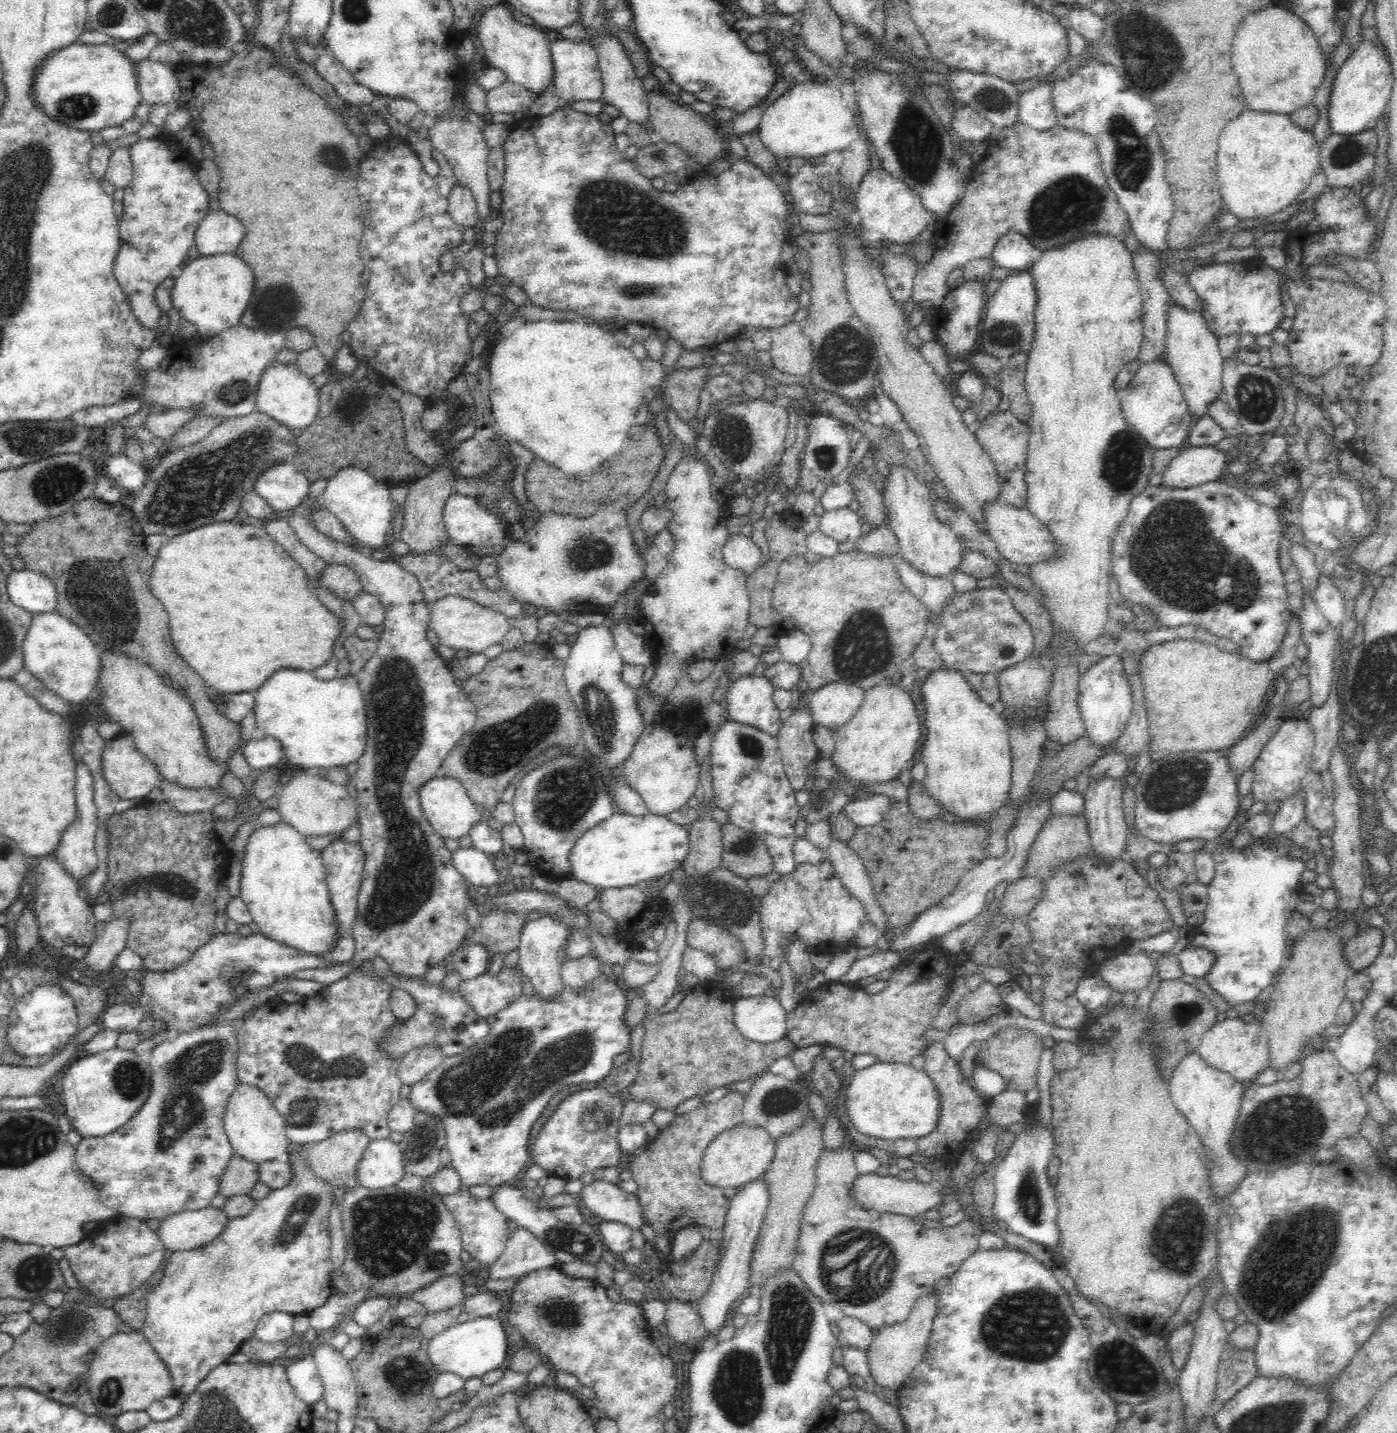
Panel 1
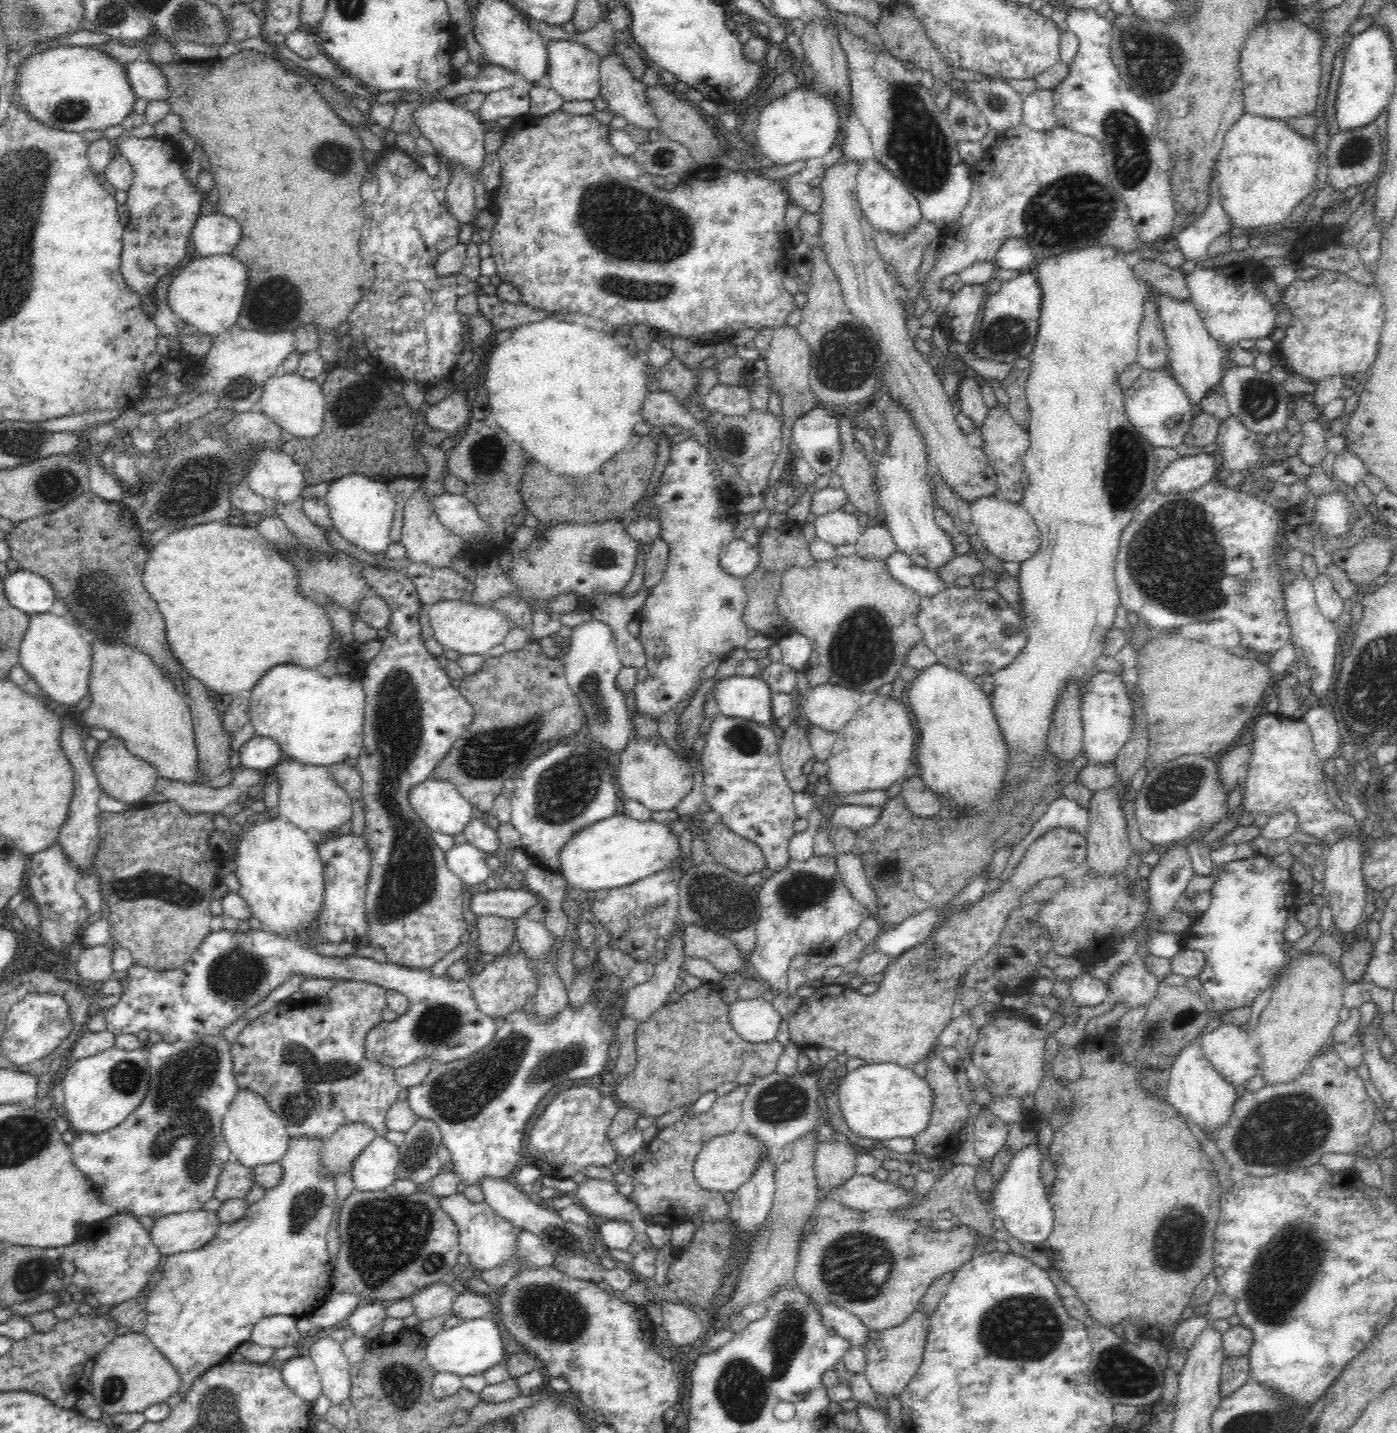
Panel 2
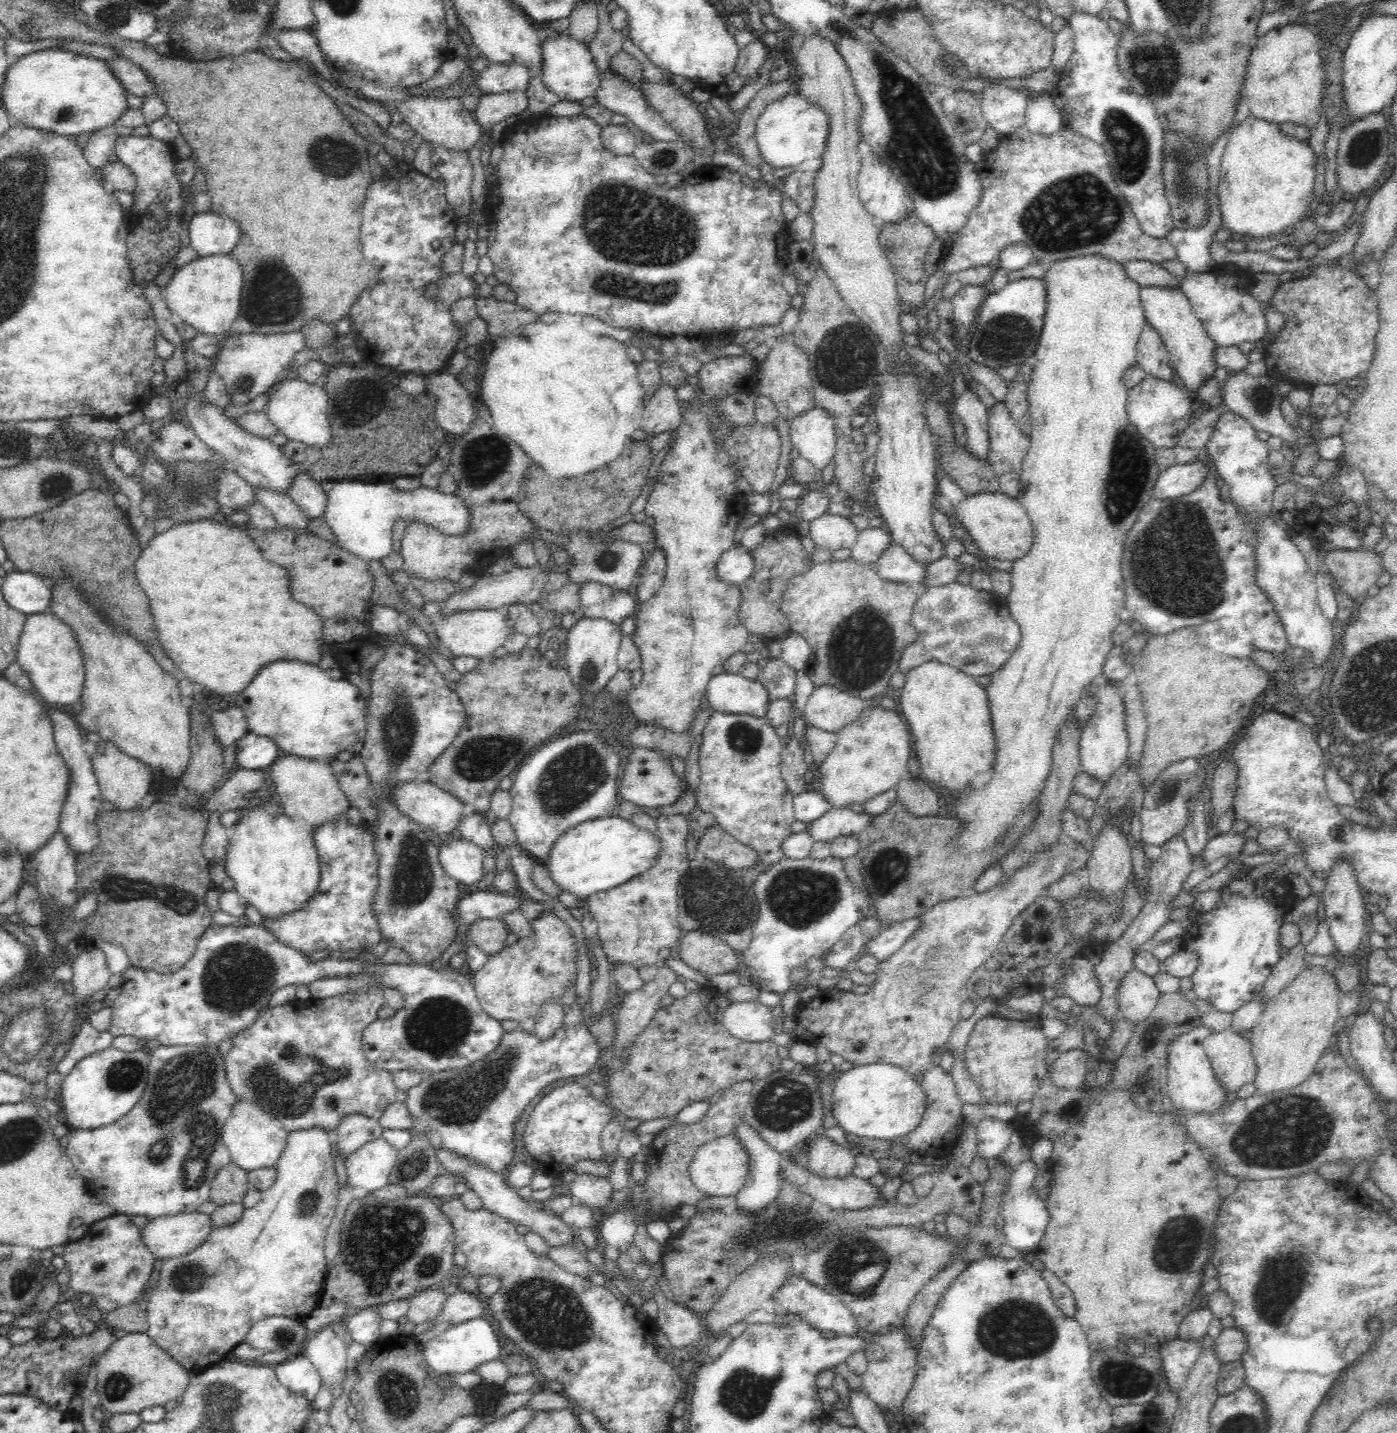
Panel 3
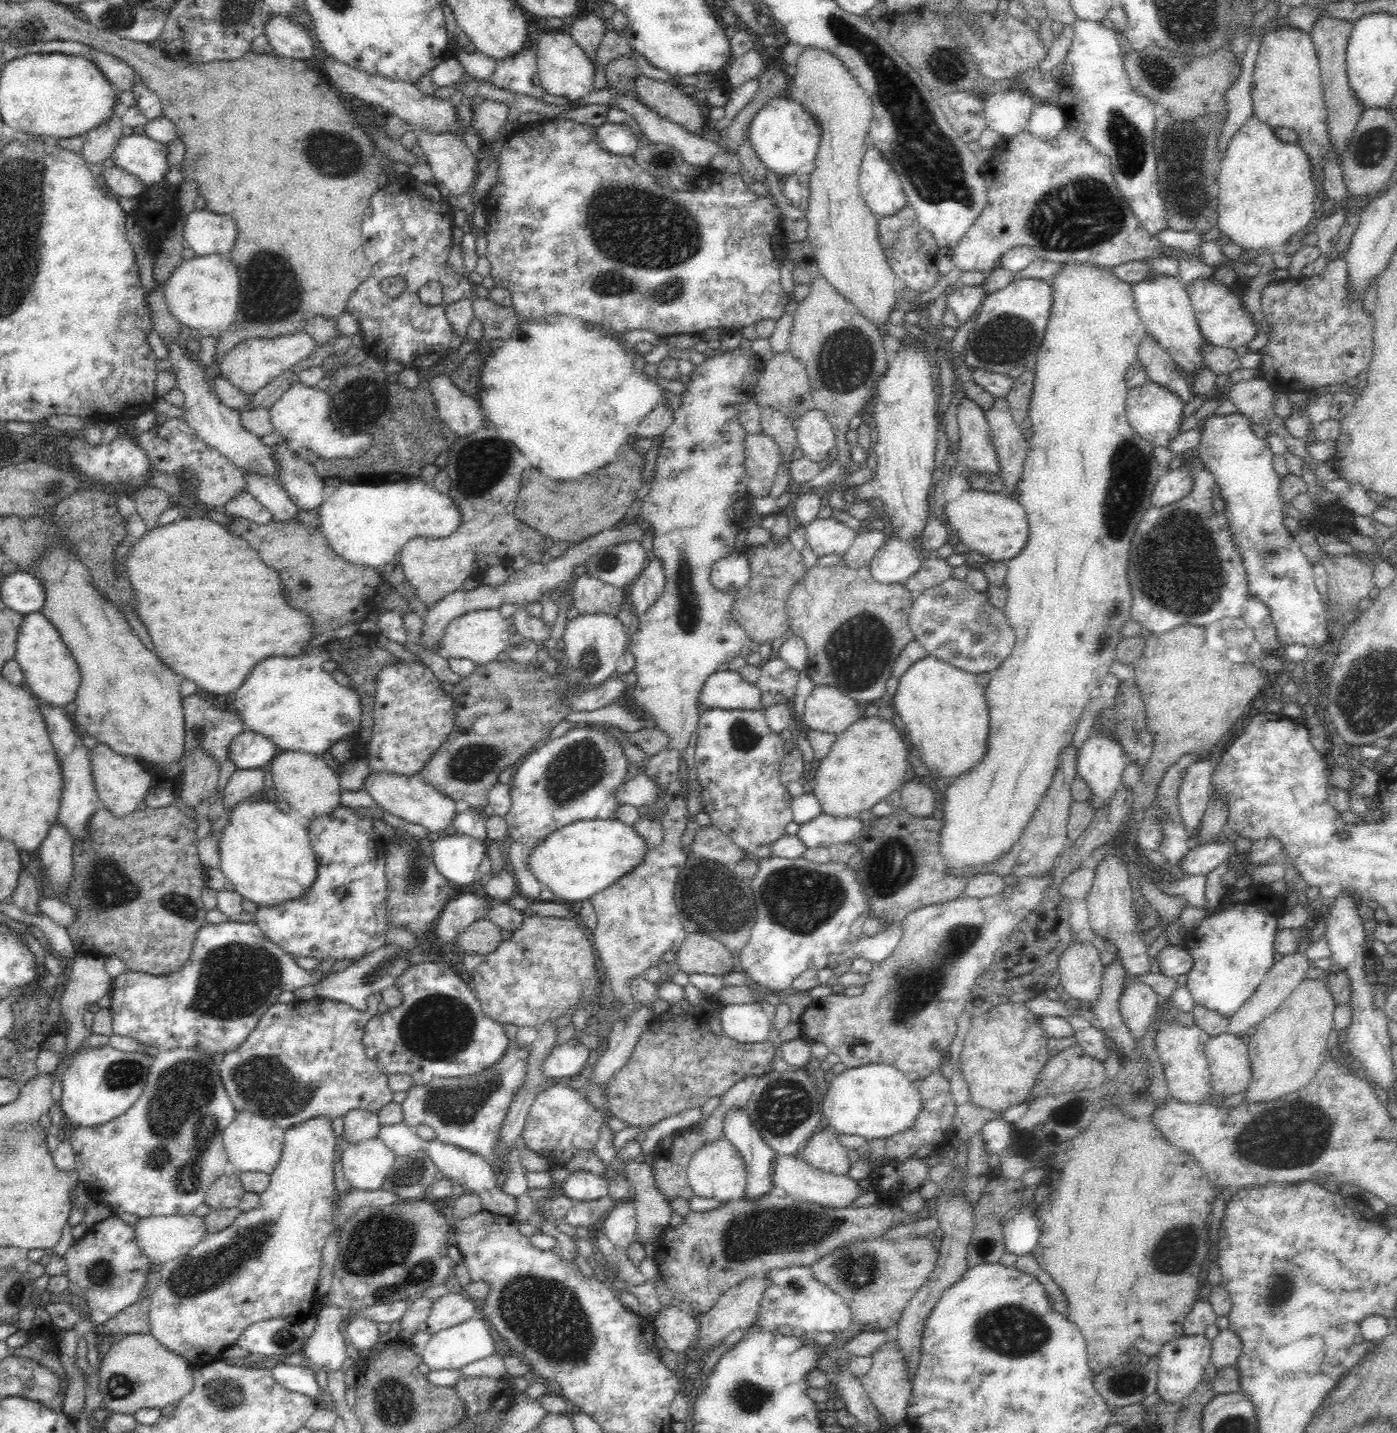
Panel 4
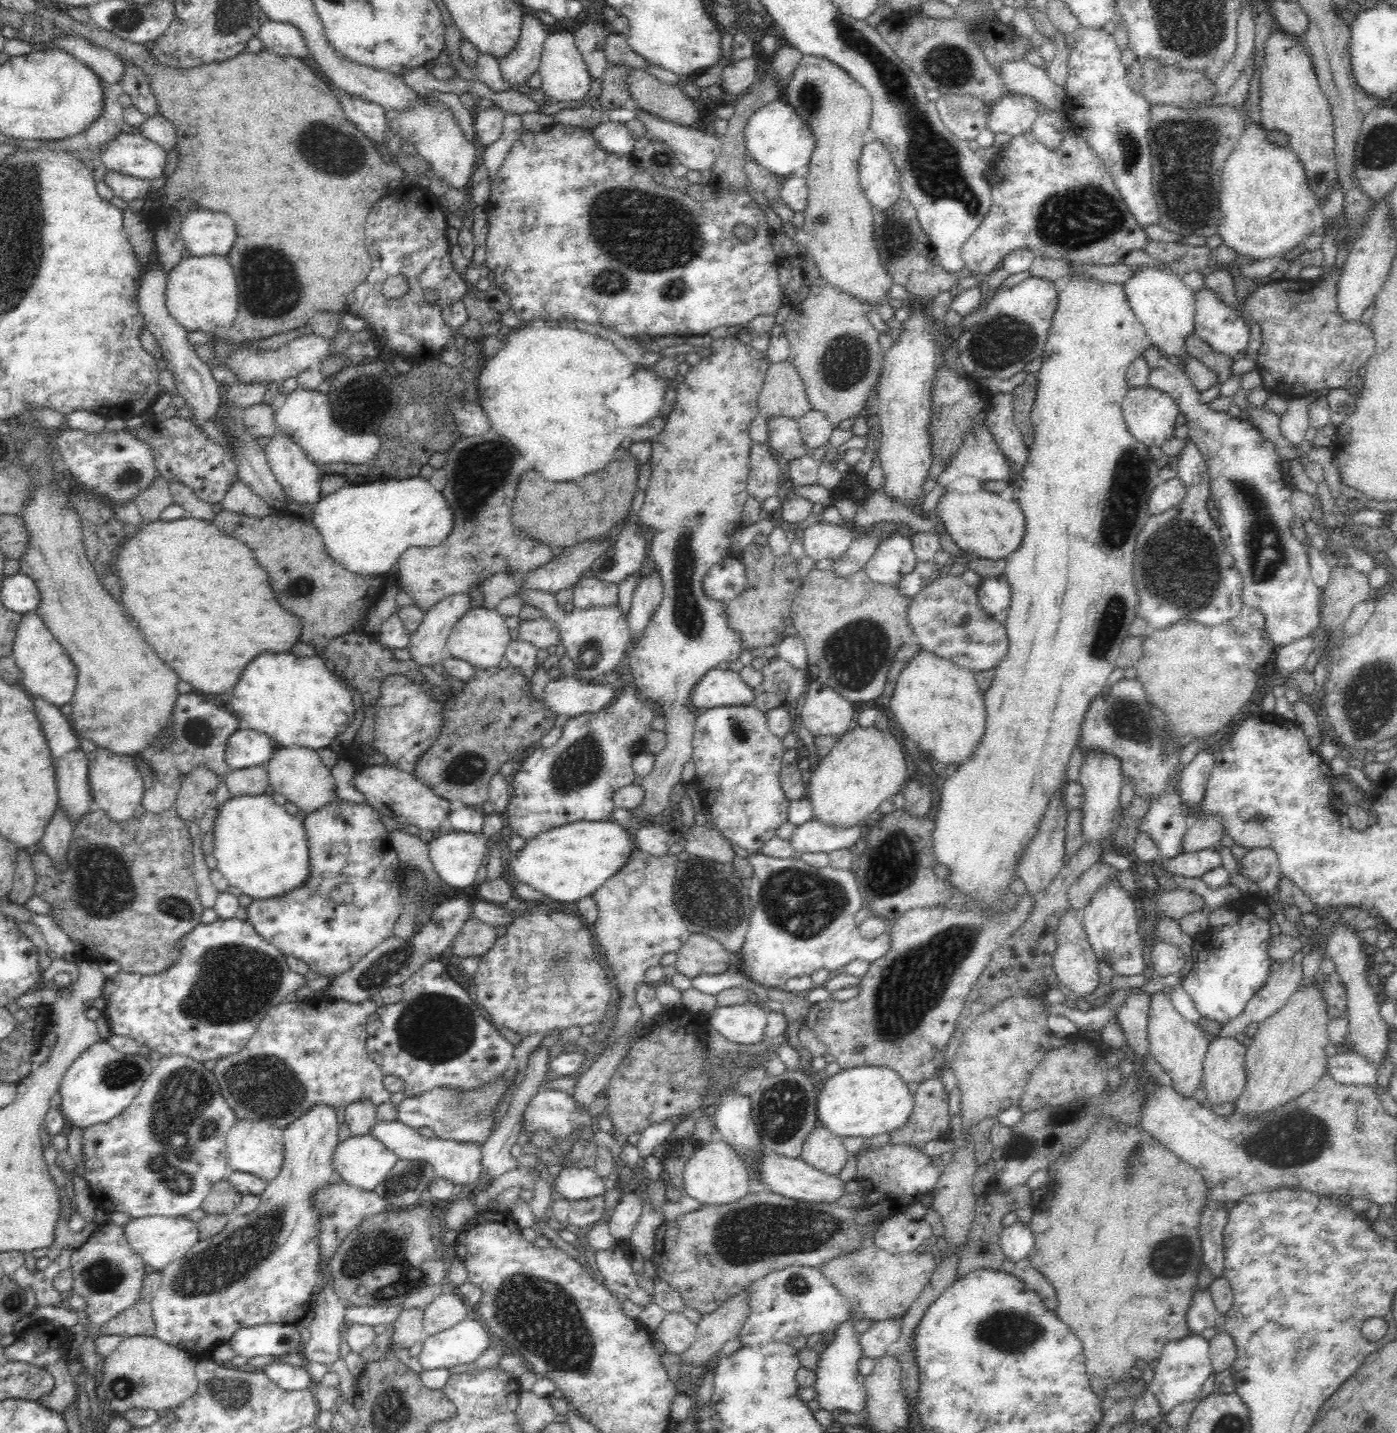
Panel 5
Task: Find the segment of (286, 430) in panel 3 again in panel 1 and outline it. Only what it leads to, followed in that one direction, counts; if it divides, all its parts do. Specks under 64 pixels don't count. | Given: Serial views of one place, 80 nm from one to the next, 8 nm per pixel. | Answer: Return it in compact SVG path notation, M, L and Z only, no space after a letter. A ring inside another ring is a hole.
M274 361L262 373L257 390L255 410L270 416L295 433L303 431L310 428L318 420L318 411L320 411L319 388L310 377L302 374L296 364L284 365Z

